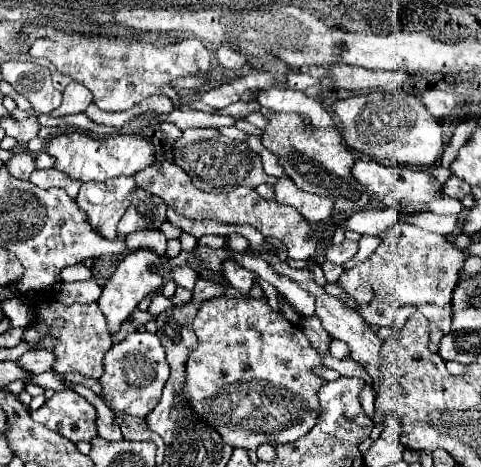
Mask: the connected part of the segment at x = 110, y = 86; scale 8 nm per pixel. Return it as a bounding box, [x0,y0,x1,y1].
[29,31,211,111]

